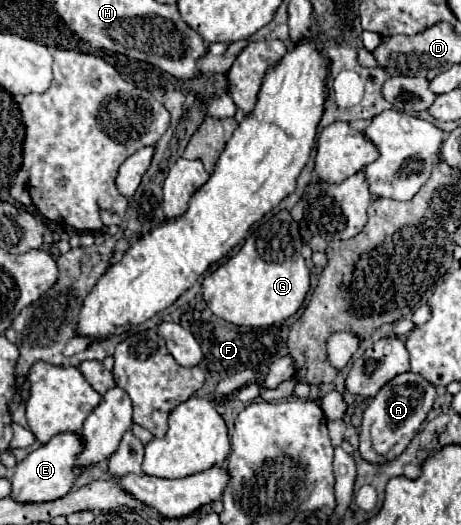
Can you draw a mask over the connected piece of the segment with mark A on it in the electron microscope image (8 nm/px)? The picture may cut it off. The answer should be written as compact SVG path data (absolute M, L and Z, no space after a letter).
M403 372L387 382L373 402L363 412L361 432L359 432L359 454L363 460L371 464L387 464L403 454L411 438L421 428L427 418L431 406L435 402L435 386L423 380L423 376L415 376L413 372Z

